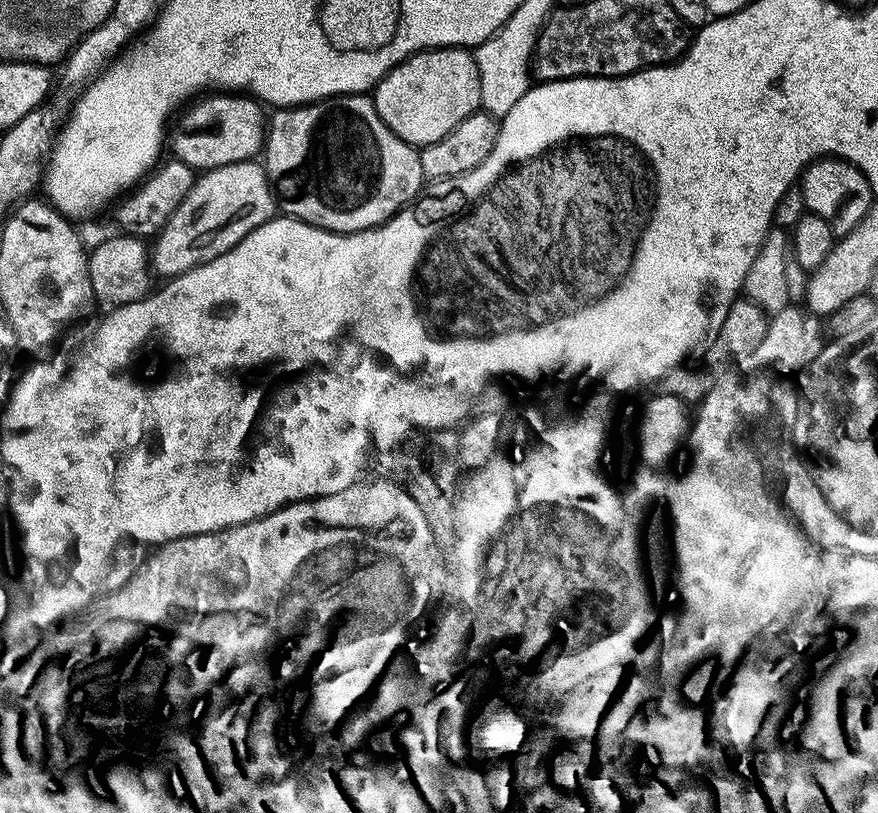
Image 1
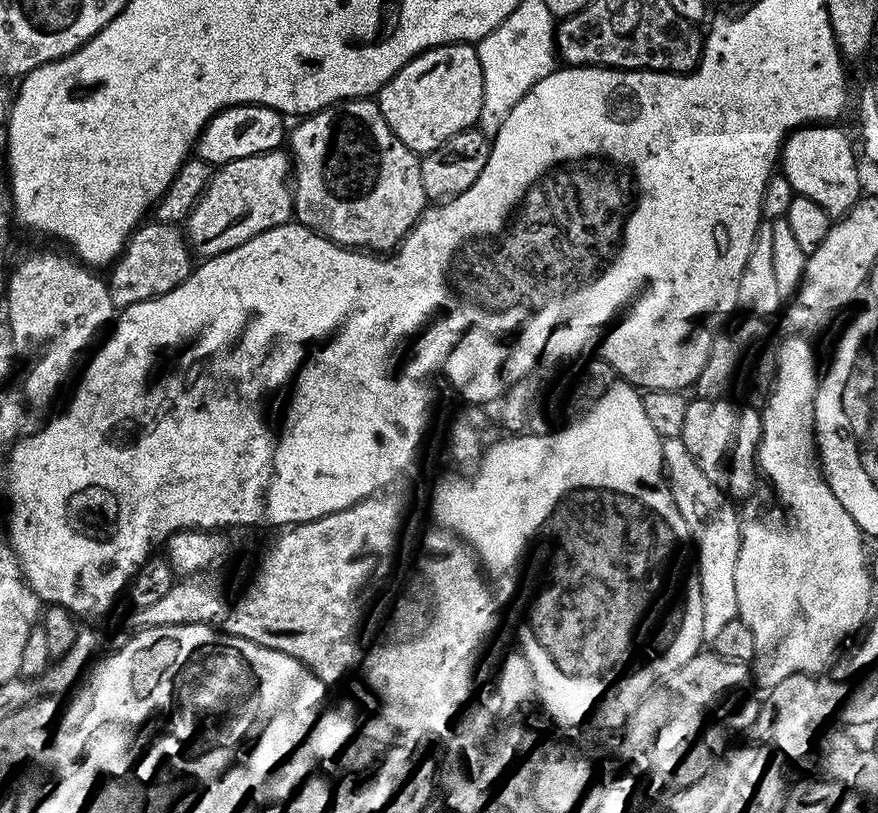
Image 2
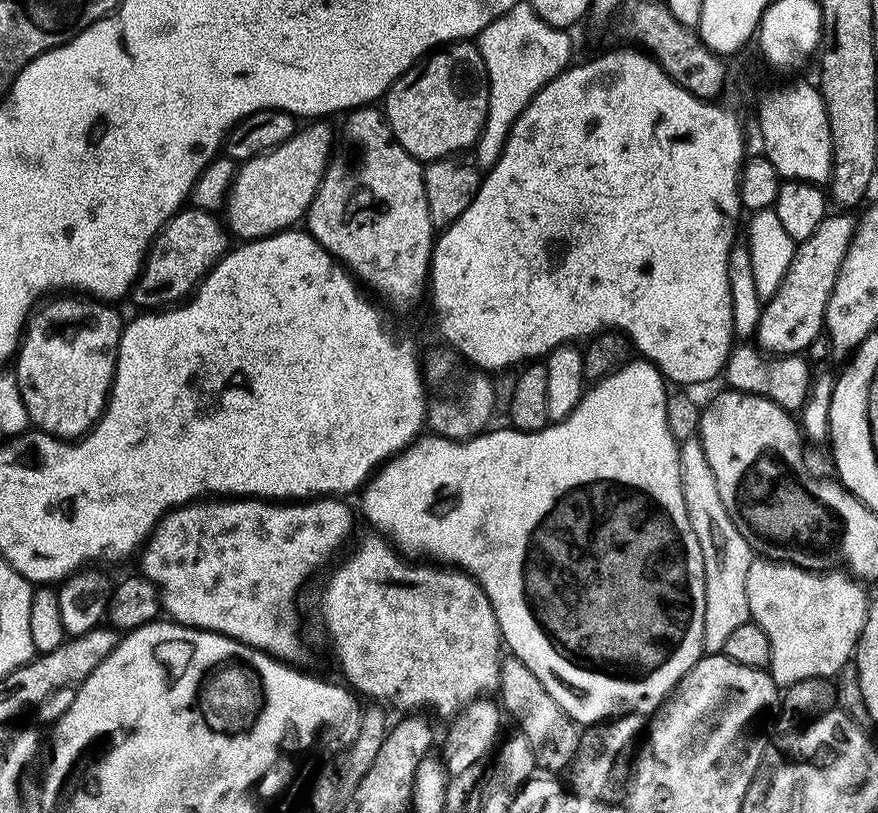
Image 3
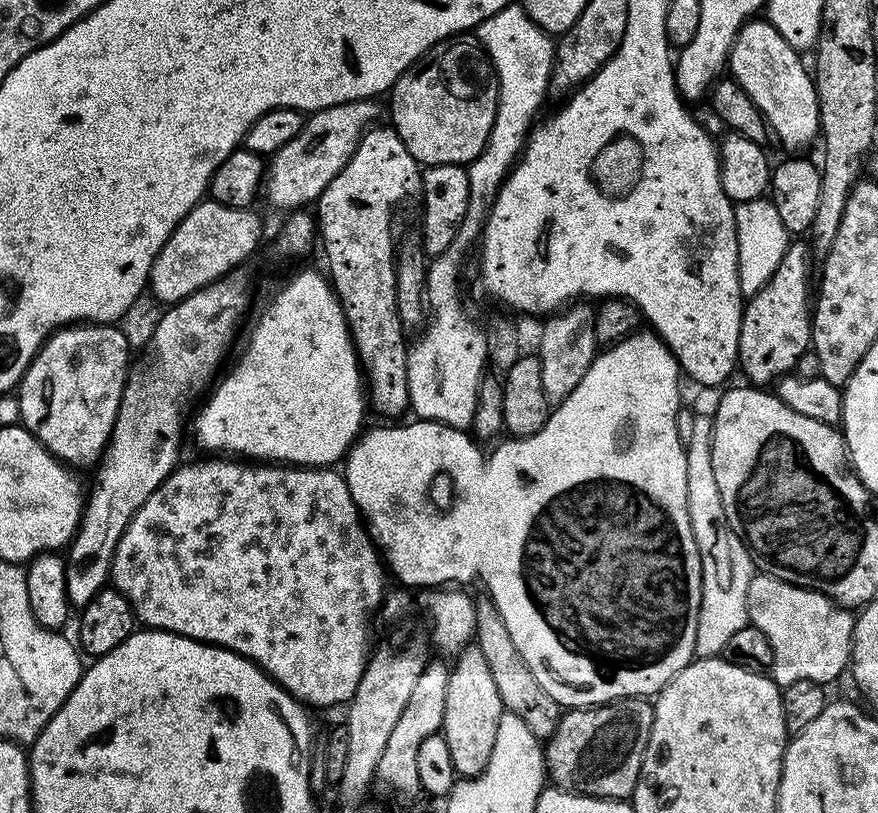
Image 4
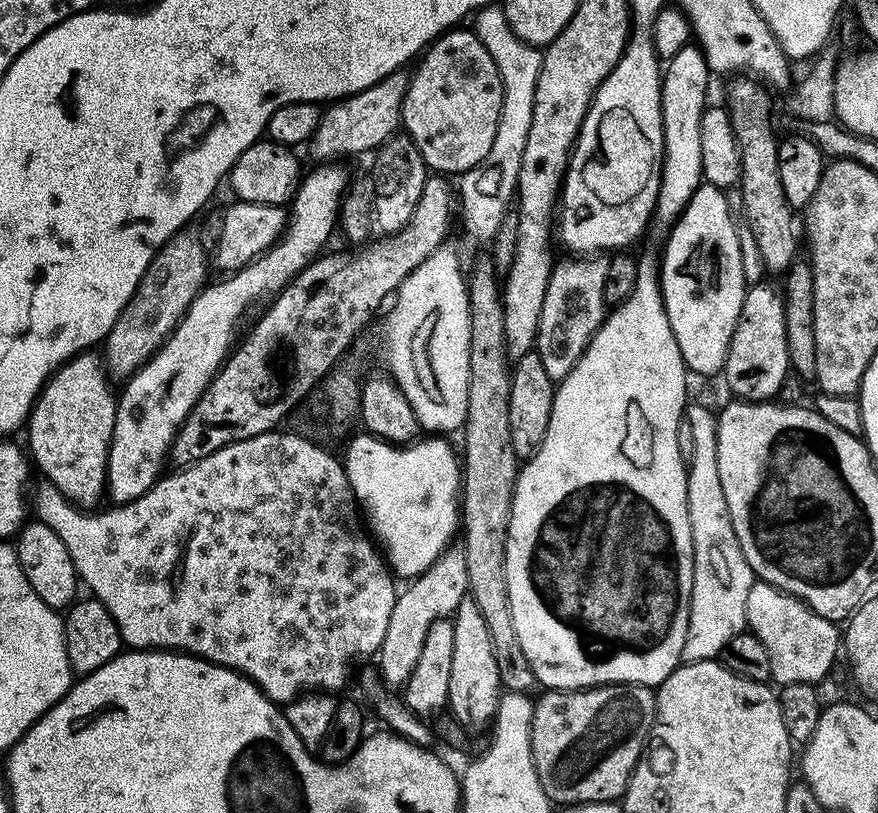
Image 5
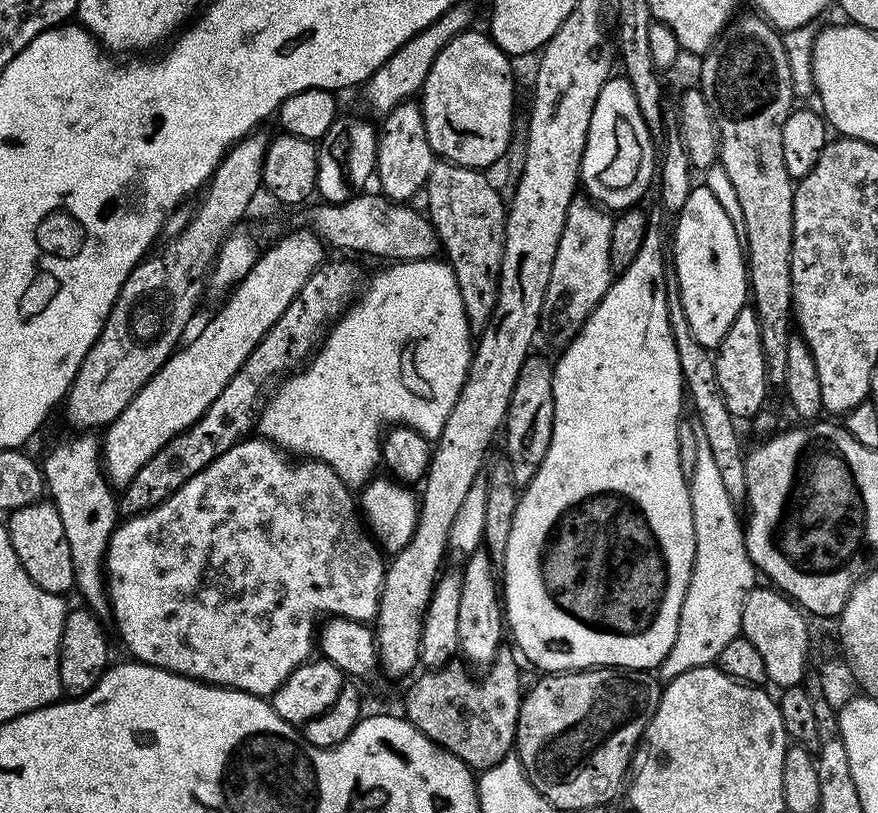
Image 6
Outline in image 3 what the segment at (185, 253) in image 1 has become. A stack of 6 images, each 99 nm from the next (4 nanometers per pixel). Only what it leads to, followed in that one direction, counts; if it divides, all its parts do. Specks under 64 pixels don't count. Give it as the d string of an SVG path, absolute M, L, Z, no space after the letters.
M308 122L301 127L282 146L278 146L269 152L263 152L261 156L255 156L243 161L239 165L236 179L232 181L232 187L226 197L226 212L228 208L228 220L226 224L233 233L237 232L241 241L258 240L261 236L272 236L278 230L291 229L293 226L305 219L306 213L312 199L316 196L316 191L324 180L324 171L334 155L334 132L324 125L324 122Z

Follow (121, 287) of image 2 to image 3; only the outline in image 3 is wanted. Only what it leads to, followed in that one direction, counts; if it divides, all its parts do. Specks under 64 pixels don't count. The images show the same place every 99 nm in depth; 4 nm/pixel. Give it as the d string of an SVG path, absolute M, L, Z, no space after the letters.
M195 206L185 207L177 212L153 240L144 266L140 269L139 277L130 293L130 300L141 304L141 309L144 310L160 310L183 301L208 275L229 247L229 233L225 225L221 221L220 225L216 219L213 213L204 212Z

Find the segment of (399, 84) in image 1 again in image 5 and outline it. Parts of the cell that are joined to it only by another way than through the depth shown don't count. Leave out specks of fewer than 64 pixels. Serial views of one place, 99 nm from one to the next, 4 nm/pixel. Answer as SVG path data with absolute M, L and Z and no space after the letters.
M449 30L428 45L415 65L416 73L411 73L406 98L402 102L400 123L403 131L417 147L427 167L436 174L459 174L478 166L478 162L490 154L494 134L498 134L498 114L502 114L504 91L498 66L494 66L494 58L490 58L486 46L482 46L475 31L460 31Z

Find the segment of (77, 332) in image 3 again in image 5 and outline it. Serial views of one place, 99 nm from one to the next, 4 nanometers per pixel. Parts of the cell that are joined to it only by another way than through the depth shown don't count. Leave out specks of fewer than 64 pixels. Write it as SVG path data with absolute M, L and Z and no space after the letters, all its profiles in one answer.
M92 350L81 352L79 356L73 356L53 372L41 388L40 395L32 406L32 413L28 415L26 448L30 453L31 463L40 467L39 475L43 479L49 480L66 499L71 500L81 510L95 509L100 496L102 500L105 495L108 483L108 447L112 444L118 399L117 393L112 393L108 383L110 377L101 357Z

